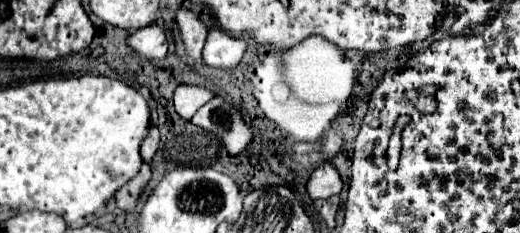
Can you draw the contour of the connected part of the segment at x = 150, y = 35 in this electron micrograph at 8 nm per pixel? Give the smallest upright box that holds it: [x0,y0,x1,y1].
[126,24,168,60]

